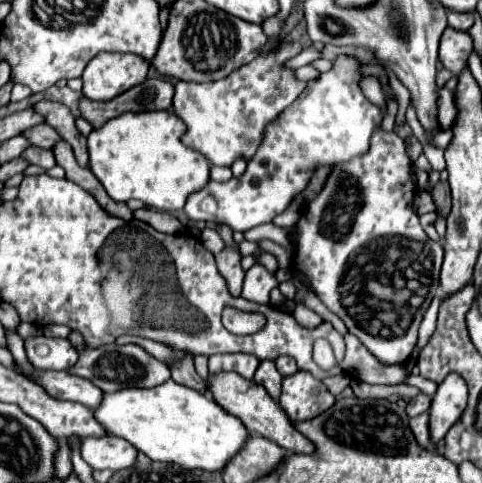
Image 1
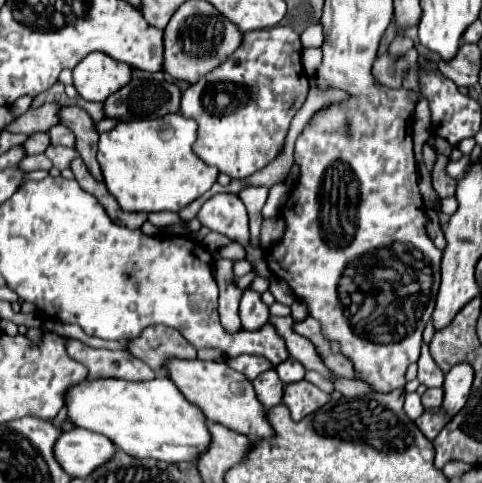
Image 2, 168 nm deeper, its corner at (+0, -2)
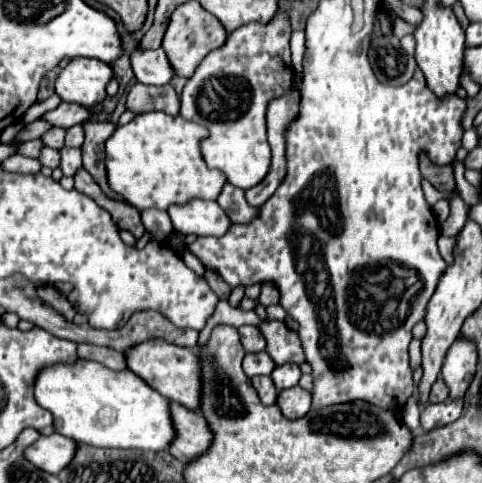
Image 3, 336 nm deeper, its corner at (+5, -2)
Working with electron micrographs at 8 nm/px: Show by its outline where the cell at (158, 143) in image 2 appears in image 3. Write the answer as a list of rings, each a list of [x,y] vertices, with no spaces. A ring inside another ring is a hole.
[[[162,111],[136,115],[128,125],[118,127],[106,141],[106,175],[112,191],[124,197],[126,203],[138,211],[160,209],[166,211],[170,205],[184,205],[190,199],[216,199],[226,177],[218,169],[208,169],[200,155],[200,141],[206,137],[206,129],[198,123],[186,121],[180,115],[172,117]]]

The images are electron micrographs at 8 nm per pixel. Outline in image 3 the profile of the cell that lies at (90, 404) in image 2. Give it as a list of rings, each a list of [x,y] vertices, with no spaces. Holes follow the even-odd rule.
[[[80,359],[74,365],[52,365],[38,373],[34,389],[38,405],[48,409],[56,417],[56,433],[72,437],[80,443],[104,449],[146,449],[166,451],[176,437],[176,429],[170,415],[170,401],[152,389],[146,381],[136,377],[132,371],[112,371],[96,361]]]

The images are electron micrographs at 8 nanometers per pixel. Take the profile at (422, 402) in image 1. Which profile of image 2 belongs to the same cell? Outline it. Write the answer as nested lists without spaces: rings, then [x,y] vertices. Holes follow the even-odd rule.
[[[427,389],[423,395],[423,405],[425,409],[433,409],[433,407],[441,407],[443,403],[443,389]]]

